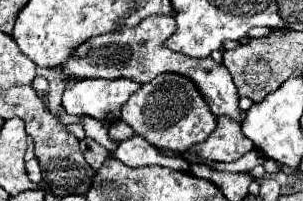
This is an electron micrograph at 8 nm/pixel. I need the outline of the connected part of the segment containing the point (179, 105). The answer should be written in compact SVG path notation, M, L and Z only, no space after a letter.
M175 73L157 75L147 85L141 85L141 89L123 103L121 119L153 147L171 149L175 153L183 153L191 145L205 141L217 125L217 117L211 113L197 87Z

